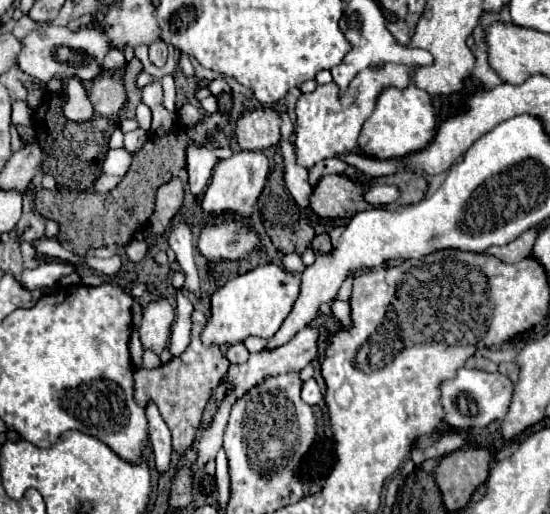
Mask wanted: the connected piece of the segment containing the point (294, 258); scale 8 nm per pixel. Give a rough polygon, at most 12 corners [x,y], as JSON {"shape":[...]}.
{"shape":[[286,254],[282,266],[288,272],[304,270],[304,264],[298,254]]}

